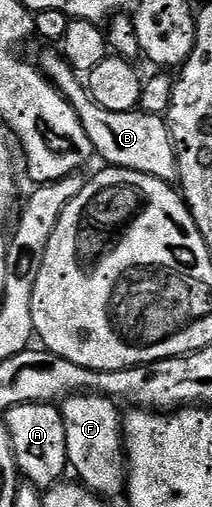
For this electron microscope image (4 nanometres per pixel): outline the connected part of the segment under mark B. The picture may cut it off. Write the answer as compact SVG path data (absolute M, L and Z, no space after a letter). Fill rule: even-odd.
M59 51L42 53L40 60L38 59L38 67L72 103L90 138L93 153L97 157L101 156L105 165L134 170L169 182L177 179L176 145L172 143L172 131L168 129L168 121L164 116L151 116L149 112L139 110L111 112L98 106L93 102L92 94L82 83L81 77Z

